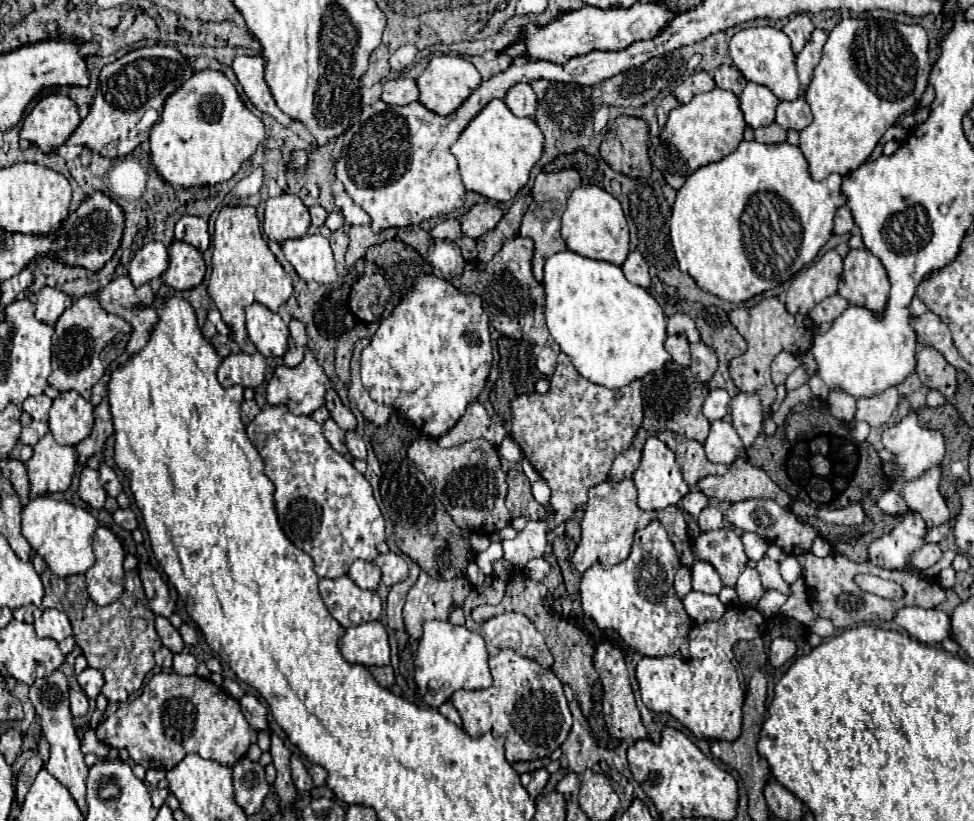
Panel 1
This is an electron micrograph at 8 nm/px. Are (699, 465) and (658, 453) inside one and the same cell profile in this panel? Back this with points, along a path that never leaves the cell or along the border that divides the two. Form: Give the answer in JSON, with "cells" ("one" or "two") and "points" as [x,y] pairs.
{"cells":"two","points":[[658,435],[659,438],[674,452],[676,461],[678,462],[678,465],[680,465],[681,467],[684,479],[691,488]]}

